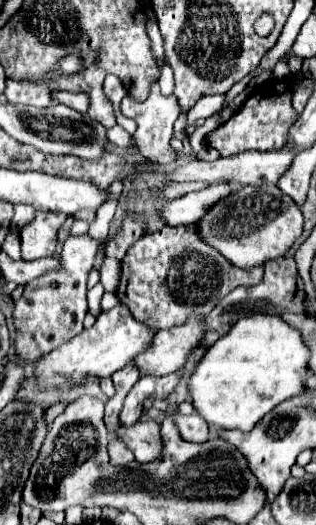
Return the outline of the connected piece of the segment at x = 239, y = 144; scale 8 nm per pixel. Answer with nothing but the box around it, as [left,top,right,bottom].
[206,80,296,158]

